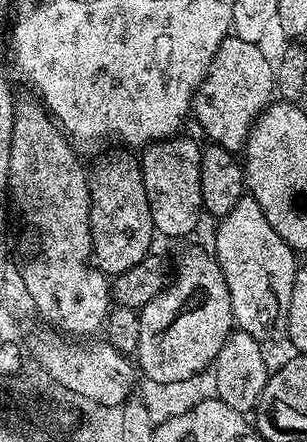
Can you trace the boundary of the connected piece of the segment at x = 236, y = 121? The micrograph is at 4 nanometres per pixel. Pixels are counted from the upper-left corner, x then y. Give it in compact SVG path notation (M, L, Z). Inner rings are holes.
M230 36L219 48L219 52L213 57L213 64L209 67L209 73L205 81L197 87L197 93L193 96L192 117L197 117L203 133L209 137L208 141L215 146L222 146L234 152L241 152L249 139L249 134L254 128L254 123L262 116L266 107L275 98L274 63L253 42L248 42L245 36Z

